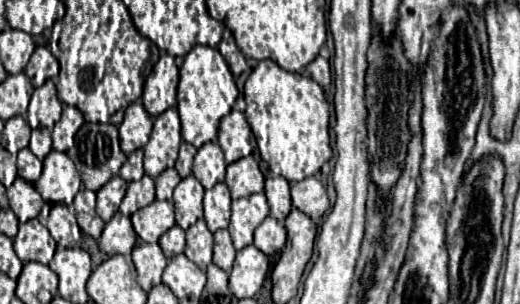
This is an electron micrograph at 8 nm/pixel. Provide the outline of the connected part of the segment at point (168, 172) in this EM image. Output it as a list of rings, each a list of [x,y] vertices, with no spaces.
[[[166,168],[158,178],[156,178],[156,200],[172,200],[172,192],[178,186],[180,176],[174,168]]]

